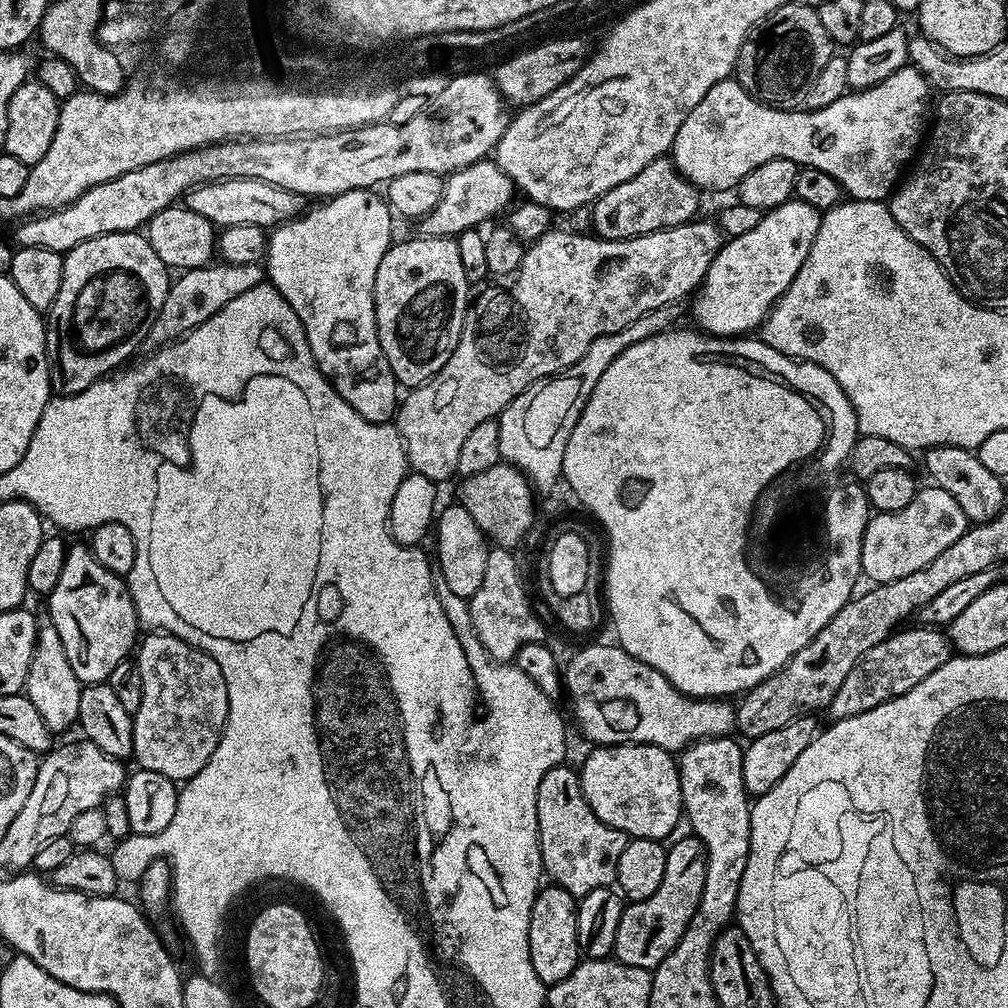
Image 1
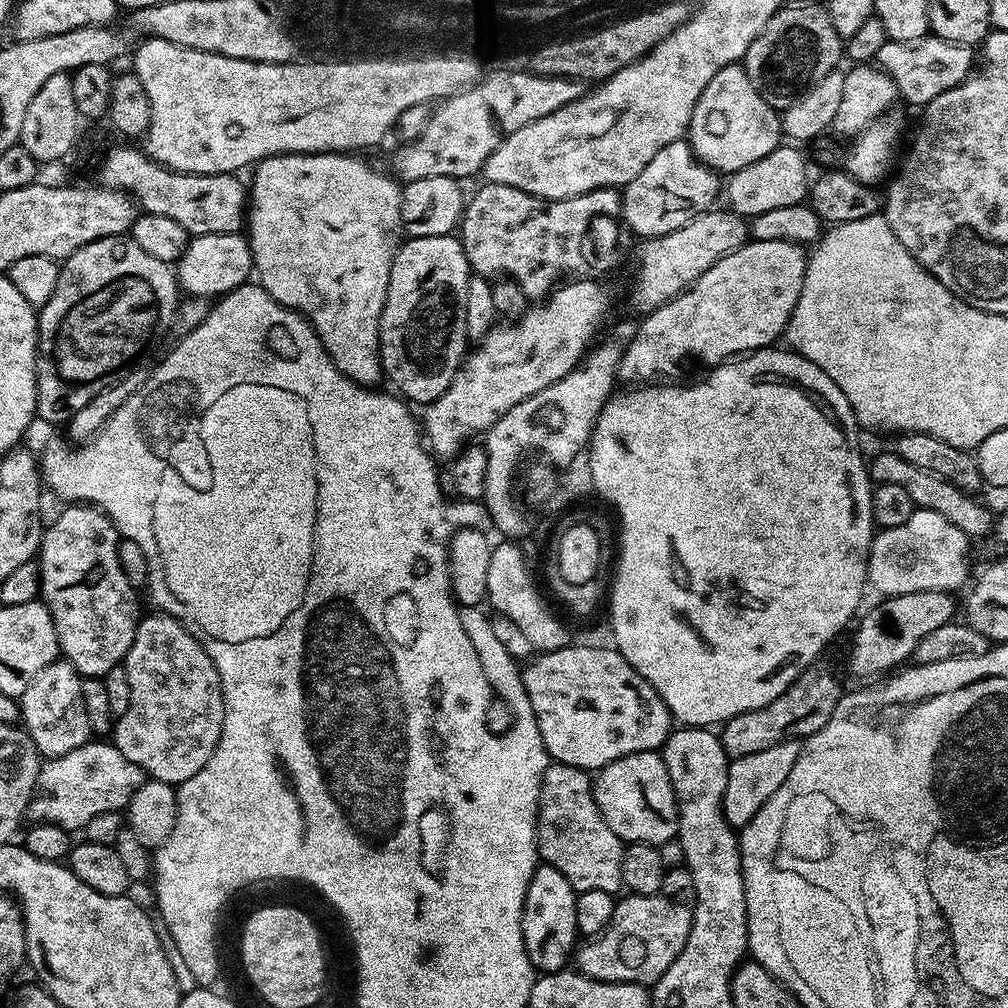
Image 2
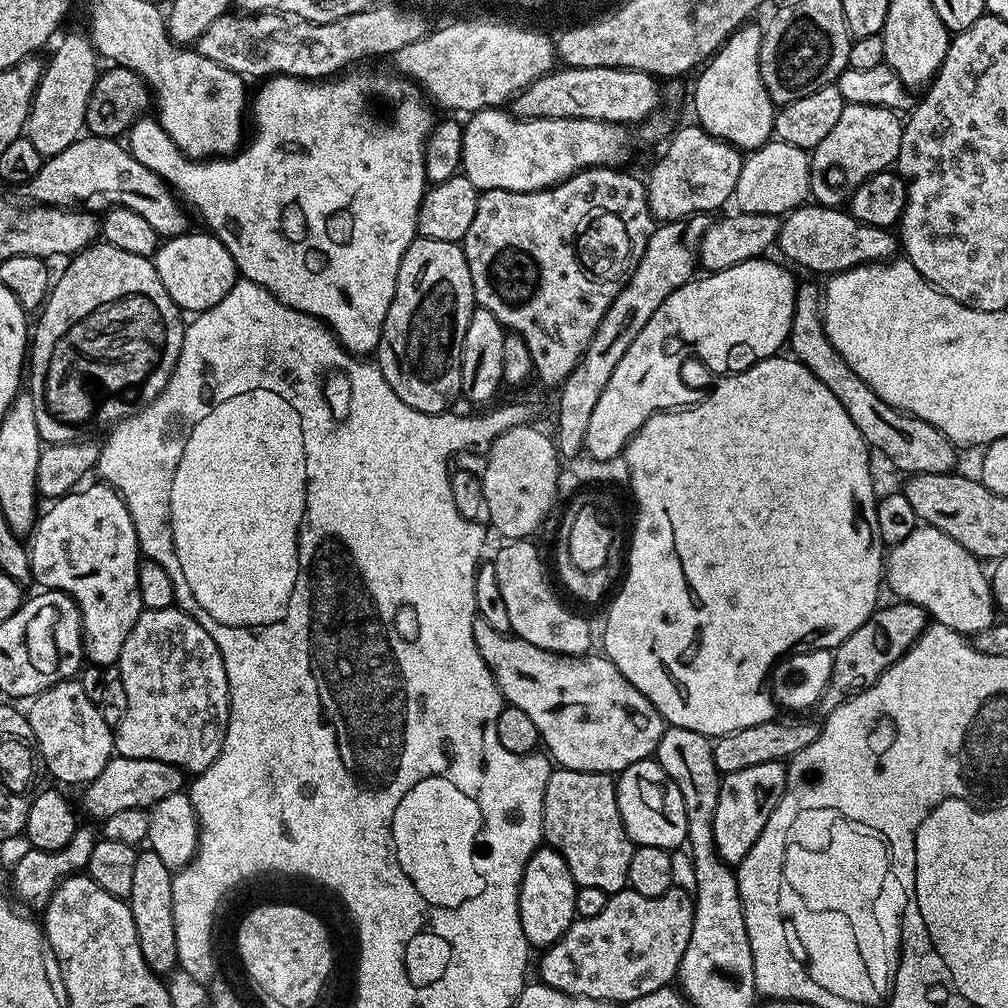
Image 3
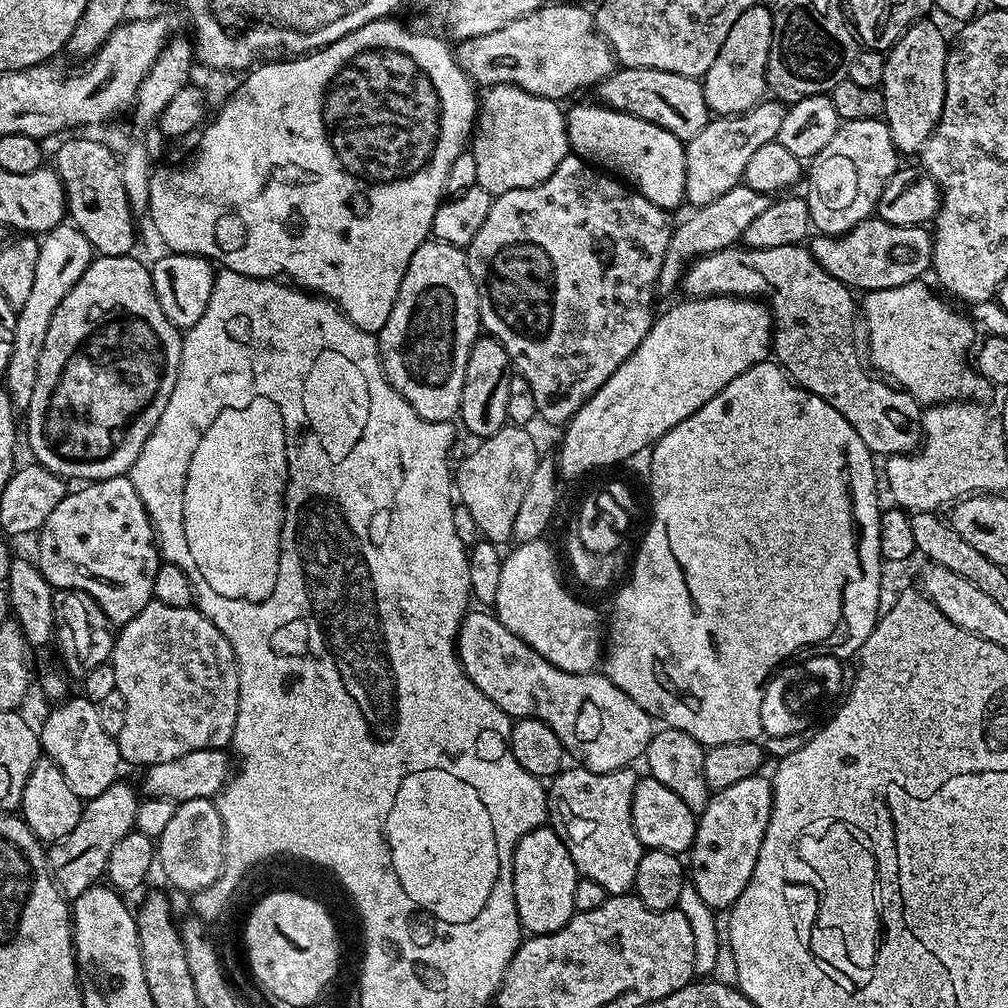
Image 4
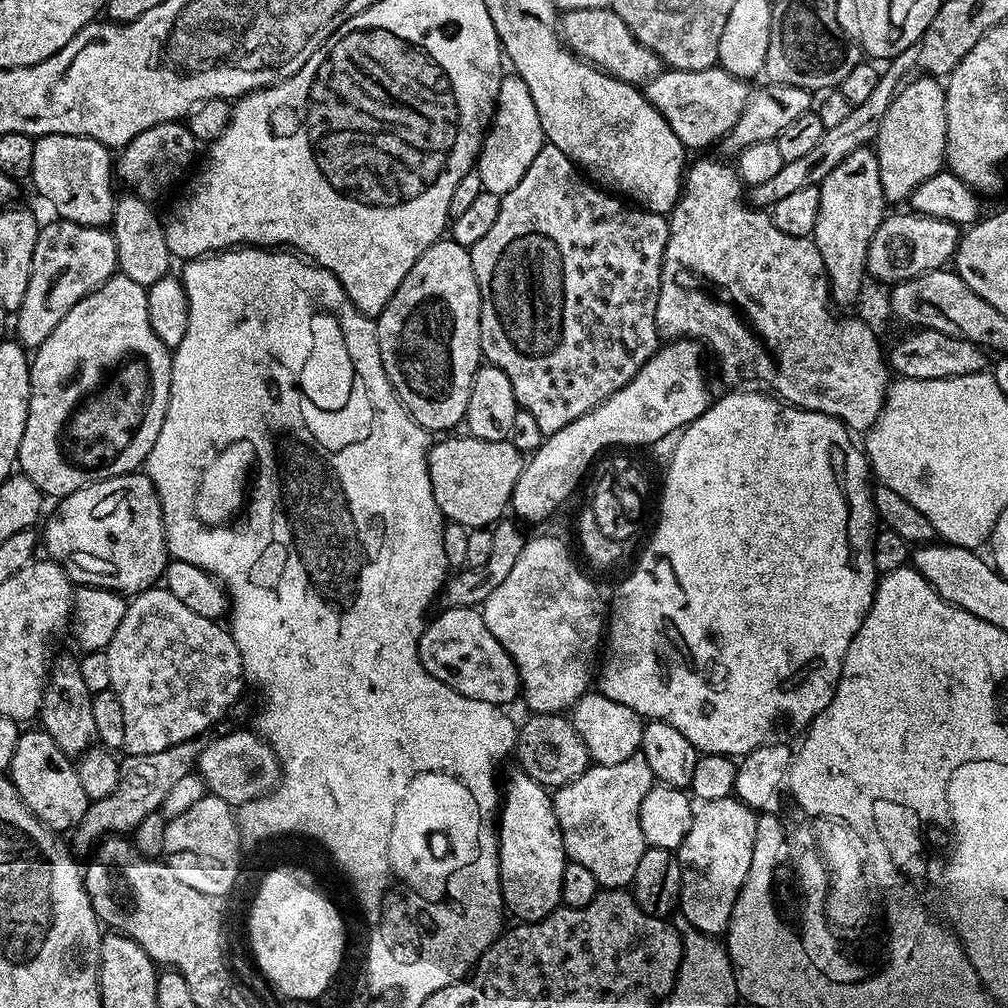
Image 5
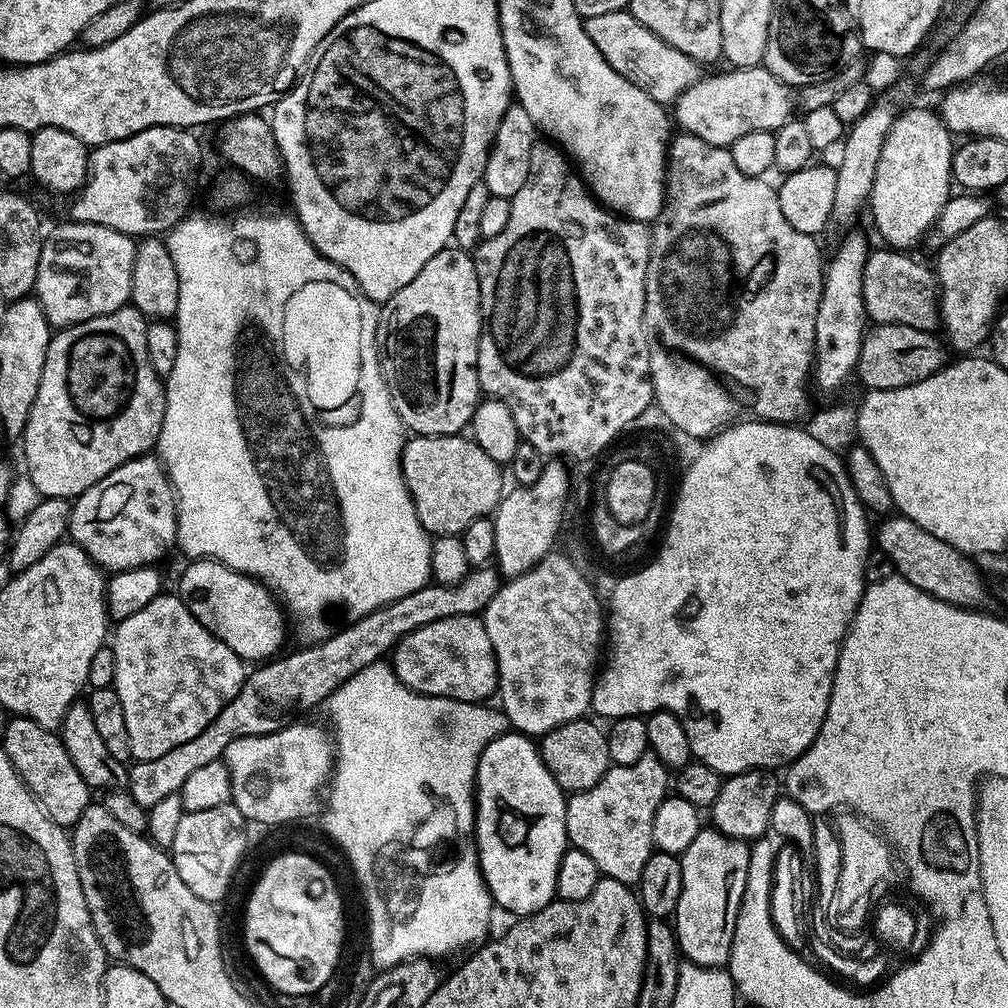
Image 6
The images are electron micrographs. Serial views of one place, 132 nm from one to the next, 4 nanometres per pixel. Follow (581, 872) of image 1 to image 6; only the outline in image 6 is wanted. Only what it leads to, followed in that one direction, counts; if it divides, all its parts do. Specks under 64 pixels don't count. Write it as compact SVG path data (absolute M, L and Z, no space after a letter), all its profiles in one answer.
M651 750L642 758L638 758L636 764L617 764L609 767L608 773L597 784L590 786L590 790L574 792L567 797L566 830L569 845L582 850L582 854L587 854L598 866L601 877L629 886L639 885L642 869L646 867L646 862L654 851L654 814L669 792L669 769L665 768L664 763Z

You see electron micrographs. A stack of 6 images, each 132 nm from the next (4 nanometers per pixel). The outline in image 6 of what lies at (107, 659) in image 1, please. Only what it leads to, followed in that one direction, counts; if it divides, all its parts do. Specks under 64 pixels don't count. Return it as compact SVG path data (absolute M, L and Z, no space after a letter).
M155 455L139 456L118 466L118 470L106 474L106 478L90 486L90 490L75 497L71 501L71 506L72 513L68 523L71 543L80 547L95 562L96 567L105 573L159 565L161 563L159 560L171 548L177 547L176 494L168 481L168 473L164 471L164 465Z

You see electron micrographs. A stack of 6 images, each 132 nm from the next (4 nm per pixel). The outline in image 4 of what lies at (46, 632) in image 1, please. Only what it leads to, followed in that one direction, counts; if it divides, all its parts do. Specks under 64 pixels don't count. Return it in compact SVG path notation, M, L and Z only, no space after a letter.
M83 694L73 695L49 708L52 709L49 710L44 725L39 725L38 728L43 755L53 760L62 770L62 774L66 774L70 790L74 790L74 794L78 794L81 801L98 798L98 794L105 792L111 784L117 783L119 776L116 775L122 769L117 737L102 730L95 704L89 702Z

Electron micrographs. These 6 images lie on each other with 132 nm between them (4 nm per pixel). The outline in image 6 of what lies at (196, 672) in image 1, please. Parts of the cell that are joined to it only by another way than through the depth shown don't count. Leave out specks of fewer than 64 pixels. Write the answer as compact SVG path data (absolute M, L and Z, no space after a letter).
M172 594L172 596L158 595L154 598L154 602L142 606L142 610L138 610L138 614L130 614L130 618L119 621L111 633L110 647L114 654L112 682L118 698L122 698L122 711L126 713L126 731L130 733L130 754L133 761L158 758L162 754L174 750L174 746L182 746L182 742L190 742L190 738L198 738L198 734L202 734L202 730L206 730L206 726L210 726L210 722L214 722L214 718L218 718L218 714L232 701L234 694L238 694L246 675L245 661L241 660L238 654L234 654L234 650L230 650L230 646L226 646L226 642L222 642L213 632L206 630L206 626L202 626L202 622L198 622L198 618L194 618L194 614L190 614L190 610L176 594Z

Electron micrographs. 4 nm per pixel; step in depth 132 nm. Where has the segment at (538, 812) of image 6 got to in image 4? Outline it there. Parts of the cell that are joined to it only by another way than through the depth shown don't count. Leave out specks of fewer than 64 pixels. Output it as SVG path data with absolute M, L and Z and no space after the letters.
M550 826L532 828L518 843L512 855L512 885L516 899L516 913L521 929L534 936L545 936L562 930L576 912L574 886L578 873L570 858L570 850Z

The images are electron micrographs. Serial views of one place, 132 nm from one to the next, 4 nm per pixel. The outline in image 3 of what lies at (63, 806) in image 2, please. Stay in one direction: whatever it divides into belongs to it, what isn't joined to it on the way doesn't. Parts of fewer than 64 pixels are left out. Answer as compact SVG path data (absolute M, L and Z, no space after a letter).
M113 755L106 770L102 770L102 774L98 774L98 778L94 778L83 789L84 808L96 822L103 822L108 816L117 814L120 810L148 810L153 804L162 802L162 798L170 798L170 794L181 791L185 787L184 779L186 776L181 769L166 762Z

